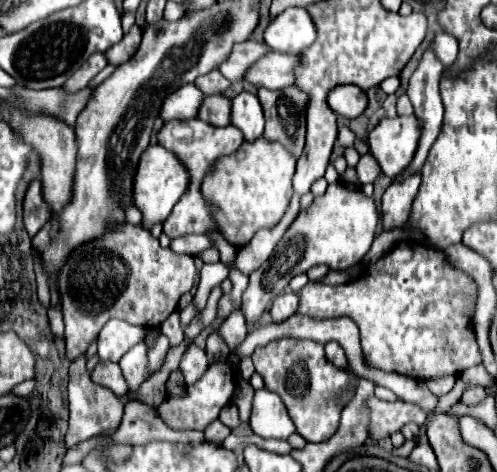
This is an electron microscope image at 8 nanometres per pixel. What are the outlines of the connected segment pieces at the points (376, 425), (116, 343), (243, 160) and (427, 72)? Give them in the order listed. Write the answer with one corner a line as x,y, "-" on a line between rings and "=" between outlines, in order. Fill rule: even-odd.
378,398
370,400
370,434
374,438
382,438
388,434
394,434
402,428
402,424
416,422
422,424
426,420
426,412
418,404
410,402
382,402
=
110,320
98,336
98,358
108,358
109,361
118,363
128,348
146,336
148,330
142,326
134,326
124,320
=
264,136
254,142
244,142
238,152
216,162
214,172
202,182
202,194
218,206
216,222
232,246
244,246
260,228
274,228
280,222
292,198
294,168
296,156
=
428,48
424,52
416,72
410,78
408,98
414,104
414,114
424,122
424,130
422,130
422,138
420,138
416,156
404,174
410,174
410,172
416,172
422,168
422,164
428,156
428,150
432,148
436,136
440,134
444,106
440,100
438,82
440,82
442,70
444,70
444,64
438,60
438,56
432,52
432,48

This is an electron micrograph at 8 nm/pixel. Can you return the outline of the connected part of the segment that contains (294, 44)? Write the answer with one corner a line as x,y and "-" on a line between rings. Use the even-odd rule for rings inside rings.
288,8
276,16
266,32
264,42
274,52
300,54
304,48
312,46
316,40
316,24
306,8

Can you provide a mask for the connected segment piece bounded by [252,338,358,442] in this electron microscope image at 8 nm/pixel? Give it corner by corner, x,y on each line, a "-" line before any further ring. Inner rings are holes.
288,338
272,340
262,348
256,348
252,354
252,362
256,372
264,378
268,390
276,392
302,438
308,442
324,442
336,432
336,424
340,422
342,404
340,398
354,388
358,382
352,370
340,370
330,364
324,356
324,346
314,340
300,340
298,344

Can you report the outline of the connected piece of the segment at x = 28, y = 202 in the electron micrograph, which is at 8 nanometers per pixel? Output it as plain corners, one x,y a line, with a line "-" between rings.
34,180
24,198
24,226
30,236
34,236
50,220
50,206
42,198
42,184

